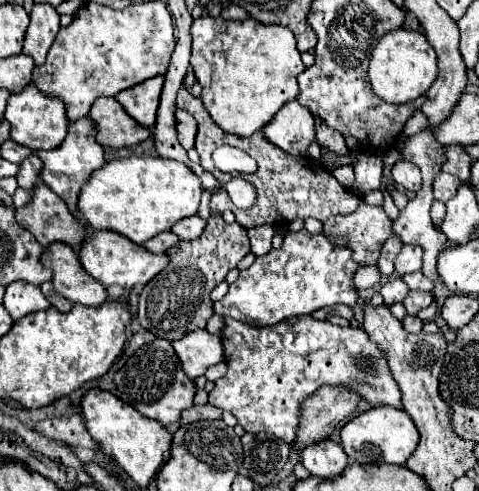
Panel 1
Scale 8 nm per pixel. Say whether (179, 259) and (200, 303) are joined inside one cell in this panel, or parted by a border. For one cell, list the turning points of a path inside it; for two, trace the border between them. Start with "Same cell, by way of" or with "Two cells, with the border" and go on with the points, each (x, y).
Same cell, by way of (191, 298)

